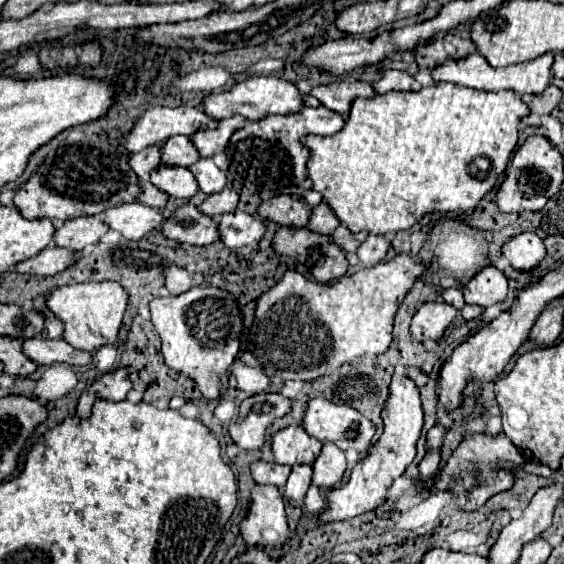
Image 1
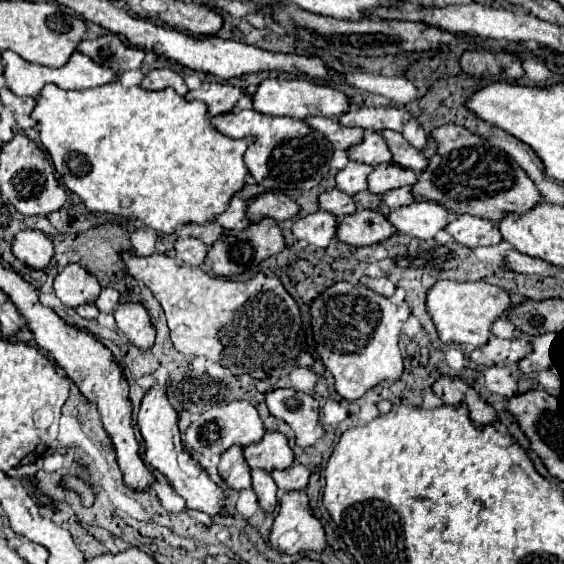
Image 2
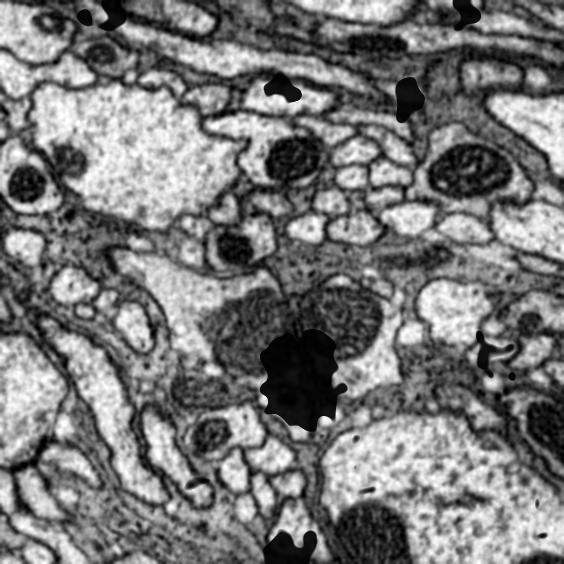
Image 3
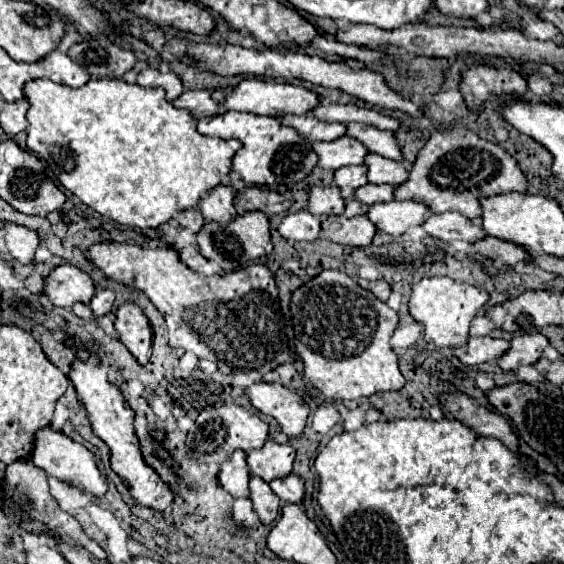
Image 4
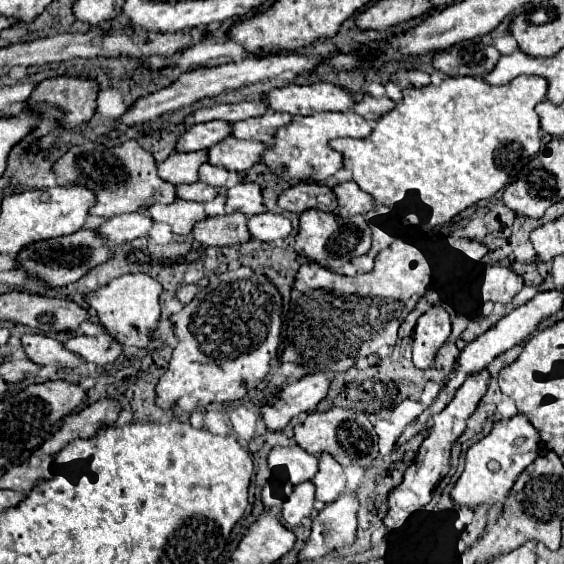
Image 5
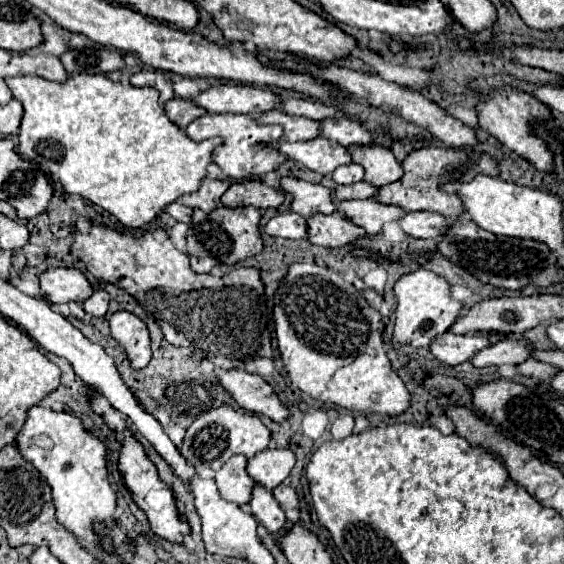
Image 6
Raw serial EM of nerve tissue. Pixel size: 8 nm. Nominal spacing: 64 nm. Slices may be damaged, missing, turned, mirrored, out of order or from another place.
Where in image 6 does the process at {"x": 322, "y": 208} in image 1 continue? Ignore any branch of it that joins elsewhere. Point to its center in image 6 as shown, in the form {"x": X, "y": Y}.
{"x": 208, "y": 199}

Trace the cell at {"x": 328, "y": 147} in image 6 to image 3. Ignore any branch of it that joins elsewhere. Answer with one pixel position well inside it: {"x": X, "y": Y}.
{"x": 358, "y": 150}

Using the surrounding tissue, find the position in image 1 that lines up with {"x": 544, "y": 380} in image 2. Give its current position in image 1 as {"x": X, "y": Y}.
{"x": 19, "y": 380}

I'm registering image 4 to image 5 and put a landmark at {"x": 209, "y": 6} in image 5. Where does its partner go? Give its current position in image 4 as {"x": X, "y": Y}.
{"x": 354, "y": 6}

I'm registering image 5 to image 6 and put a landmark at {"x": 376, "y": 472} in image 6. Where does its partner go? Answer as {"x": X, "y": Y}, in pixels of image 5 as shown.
{"x": 187, "y": 472}

